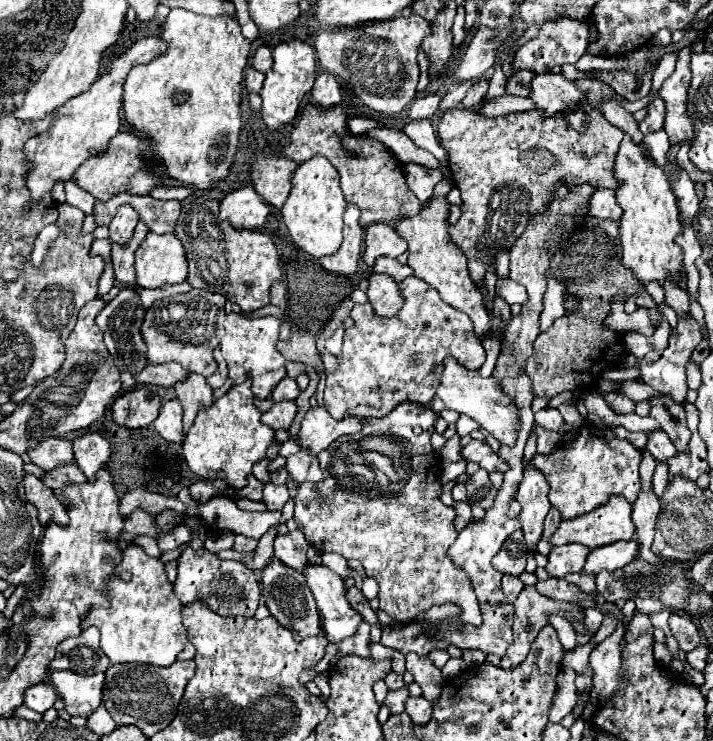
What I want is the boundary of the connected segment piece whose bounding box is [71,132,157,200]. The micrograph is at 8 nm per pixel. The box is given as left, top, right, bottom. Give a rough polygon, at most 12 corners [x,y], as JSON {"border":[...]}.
{"border":[[119,132],[71,180],[97,200],[147,194],[145,140]]}

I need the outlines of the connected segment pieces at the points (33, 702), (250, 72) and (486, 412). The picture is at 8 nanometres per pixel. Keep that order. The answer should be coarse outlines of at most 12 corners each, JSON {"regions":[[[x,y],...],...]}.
{"regions":[[[49,682],[27,688],[25,706],[45,714],[57,692]],[[247,66],[245,86],[249,92],[259,92],[265,80],[263,72]],[[447,362],[437,396],[515,446],[519,410],[493,376]]]}

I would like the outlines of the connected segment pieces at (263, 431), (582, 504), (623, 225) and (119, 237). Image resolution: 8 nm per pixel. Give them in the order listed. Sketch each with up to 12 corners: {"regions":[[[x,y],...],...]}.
{"regions":[[[243,382],[183,440],[197,478],[247,486],[275,432]],[[581,426],[531,464],[561,518],[635,502],[641,450]],[[625,134],[615,160],[621,266],[681,286],[683,234],[663,170]],[[129,204],[119,206],[109,224],[109,240],[125,246],[139,214]]]}

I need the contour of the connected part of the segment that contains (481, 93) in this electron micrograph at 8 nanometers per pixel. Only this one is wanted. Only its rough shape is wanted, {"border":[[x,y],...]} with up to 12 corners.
{"border":[[489,80],[473,84],[463,98],[463,106],[471,108],[485,100]]}

